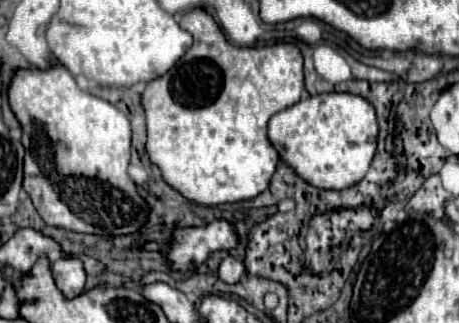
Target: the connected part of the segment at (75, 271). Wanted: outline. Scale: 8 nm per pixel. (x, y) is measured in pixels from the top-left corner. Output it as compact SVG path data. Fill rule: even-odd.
M63 256L53 262L53 276L59 286L59 290L73 298L85 288L85 268L83 262L77 256Z

